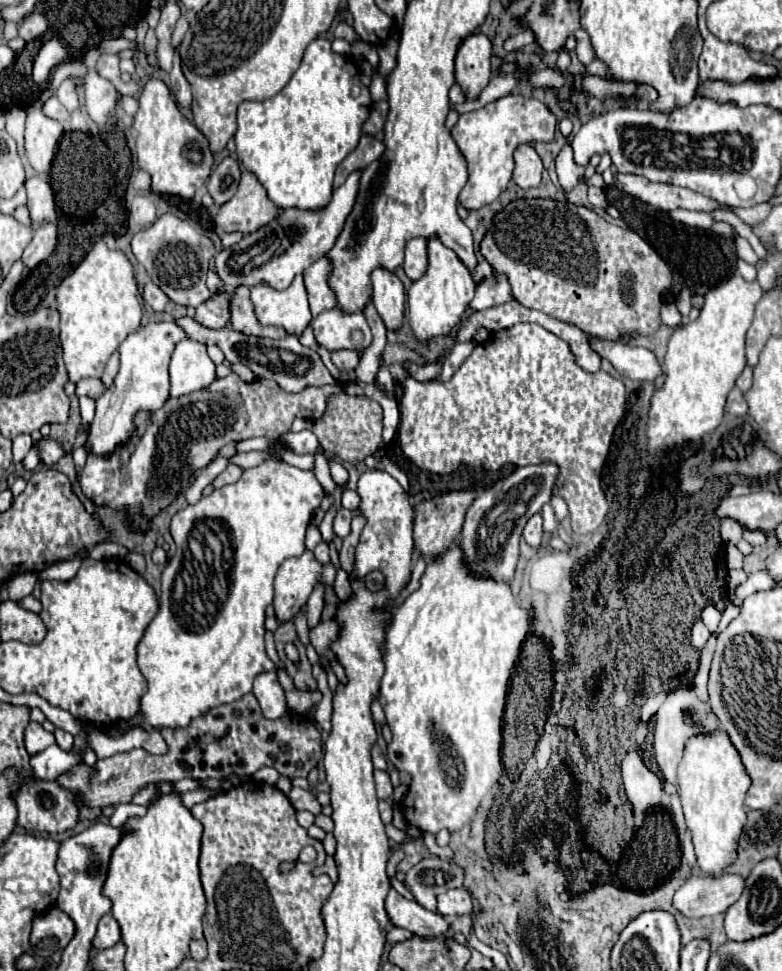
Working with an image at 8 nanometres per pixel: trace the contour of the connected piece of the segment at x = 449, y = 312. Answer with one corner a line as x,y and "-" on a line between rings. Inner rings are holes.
436,237
428,239
428,257
430,265
422,279
414,281
408,289
408,321
412,337
418,341
430,341
432,337
448,335
468,311
468,305
474,297
474,281
470,271
454,257
454,251
446,249

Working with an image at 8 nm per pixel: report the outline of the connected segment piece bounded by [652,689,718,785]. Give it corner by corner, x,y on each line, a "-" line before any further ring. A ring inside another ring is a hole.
676,689
656,711
654,723
654,759
662,771
662,779
666,783
676,785
676,767
684,755
684,745
694,735
710,735
718,729
718,717
714,715
710,703
696,697
692,689

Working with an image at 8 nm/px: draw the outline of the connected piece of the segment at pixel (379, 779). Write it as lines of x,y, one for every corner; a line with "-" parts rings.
374,769
374,781
376,781
376,791
378,791
378,797
392,797
394,787
392,787
390,777
388,777
388,773
386,773
386,771

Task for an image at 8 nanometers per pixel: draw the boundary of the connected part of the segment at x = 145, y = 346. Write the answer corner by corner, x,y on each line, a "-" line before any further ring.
148,323
124,339
118,347
120,351
120,371
112,387
96,401
96,415
90,423
90,433
84,449
96,457
108,457
116,447
128,445
136,433
134,415
140,411
154,413
168,399
168,363
170,355
178,341
186,339
186,333
180,325
172,323

